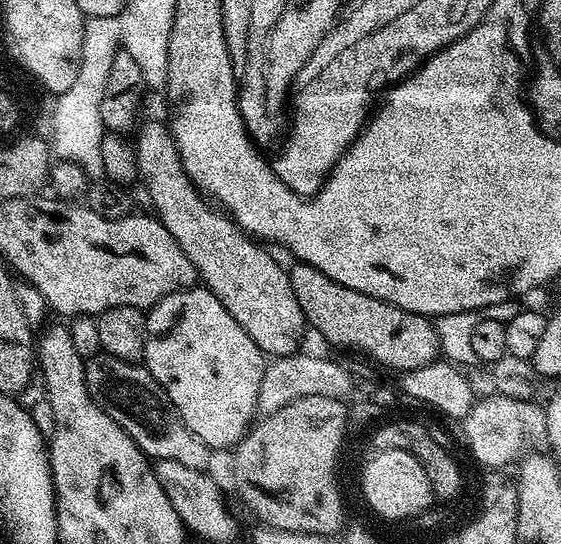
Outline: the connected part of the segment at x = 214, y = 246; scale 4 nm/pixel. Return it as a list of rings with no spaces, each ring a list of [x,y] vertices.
[[[146,123],[137,128],[138,139],[134,143],[134,152],[138,158],[138,177],[141,186],[146,186],[146,195],[150,198],[153,214],[176,237],[176,245],[184,249],[188,261],[192,261],[194,274],[200,280],[201,286],[210,291],[232,313],[232,321],[256,341],[256,345],[267,357],[279,355],[292,355],[299,350],[302,338],[308,332],[308,324],[304,313],[300,309],[300,301],[296,301],[296,293],[292,293],[292,281],[289,270],[281,267],[263,246],[259,240],[249,236],[225,210],[219,209],[197,185],[188,177],[188,173],[182,168],[180,151],[176,149],[174,132],[169,126],[162,123]]]

